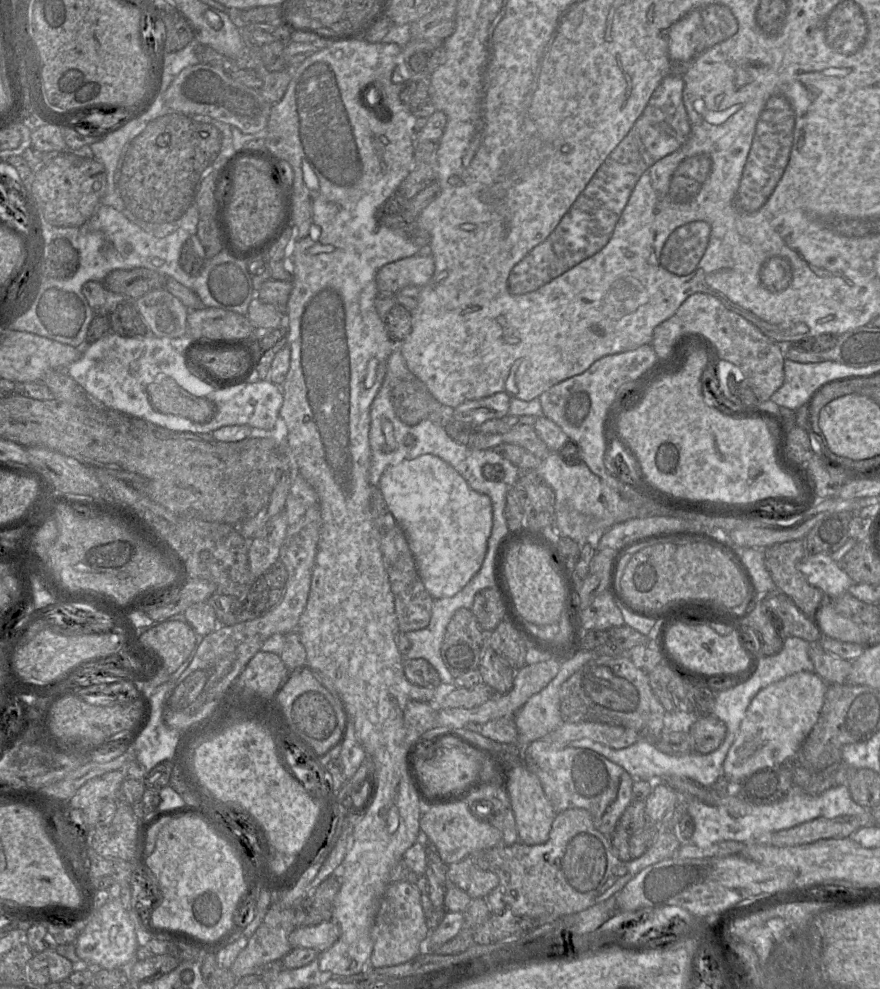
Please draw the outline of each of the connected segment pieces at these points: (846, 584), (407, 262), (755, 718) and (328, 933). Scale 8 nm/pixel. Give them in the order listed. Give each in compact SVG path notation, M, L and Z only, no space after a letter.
M808 554L798 563L798 570L829 599L836 599L847 593L854 584L839 563L828 554Z
M413 255L382 266L376 275L377 287L380 293L393 294L407 286L421 288L430 281L434 270L432 255Z
M799 672L761 690L751 701L723 763L723 775L741 779L798 755L817 723L829 683L815 672Z
M324 921L314 926L296 927L289 936L289 944L294 948L311 948L322 953L339 939L341 931L333 921Z

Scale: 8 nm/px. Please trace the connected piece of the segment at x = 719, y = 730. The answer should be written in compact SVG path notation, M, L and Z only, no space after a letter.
M712 713L704 714L693 723L689 733L694 742L694 752L708 754L721 746L727 735L727 727Z

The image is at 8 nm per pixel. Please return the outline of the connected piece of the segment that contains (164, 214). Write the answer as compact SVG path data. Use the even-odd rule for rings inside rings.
M170 112L169 114L160 116L151 120L144 130L131 140L122 150L120 159L116 168L116 184L126 207L132 211L138 218L154 223L169 223L180 218L194 202L199 184L208 171L211 164L216 160L222 145L222 133L212 124L194 121L188 115L180 112Z

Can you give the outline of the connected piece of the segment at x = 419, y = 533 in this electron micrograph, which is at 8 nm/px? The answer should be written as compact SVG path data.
M424 454L386 468L378 489L404 531L418 574L433 599L456 595L480 570L492 532L491 499L470 488L441 458Z

